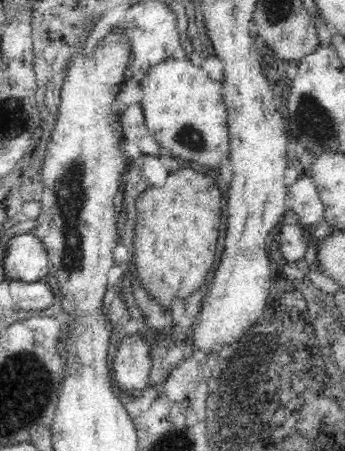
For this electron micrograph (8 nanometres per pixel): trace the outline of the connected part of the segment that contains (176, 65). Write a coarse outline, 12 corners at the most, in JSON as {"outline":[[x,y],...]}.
{"outline":[[184,56],[141,80],[150,134],[218,170],[229,156],[223,83]]}

